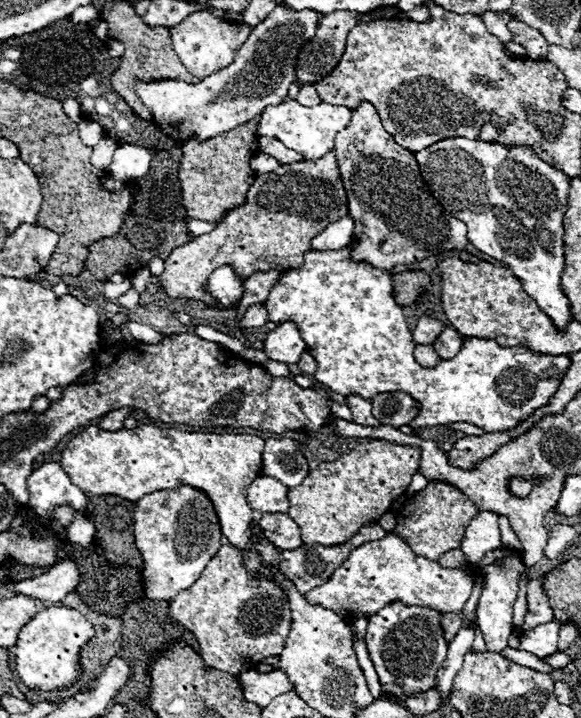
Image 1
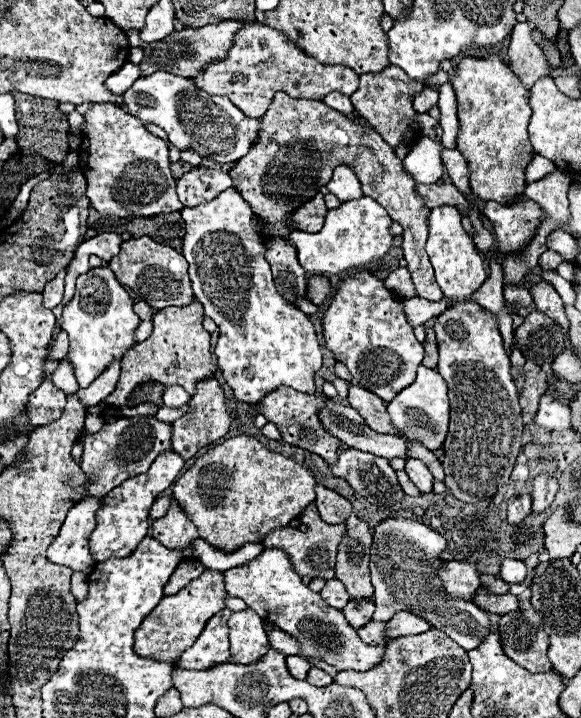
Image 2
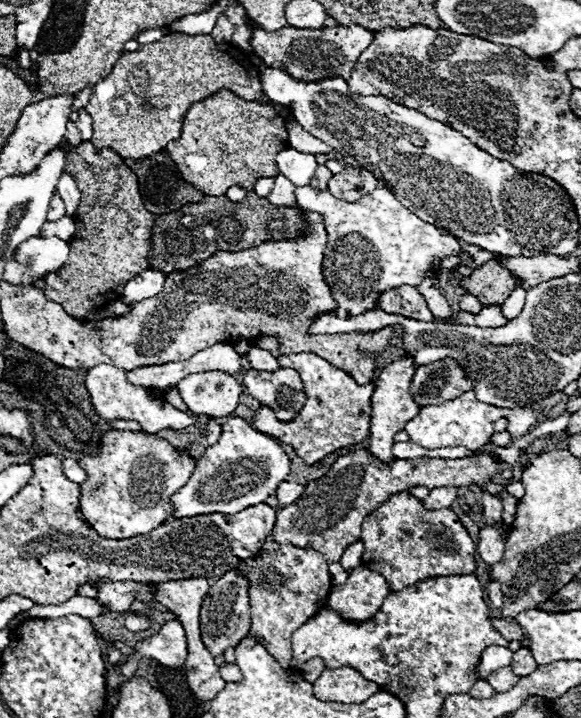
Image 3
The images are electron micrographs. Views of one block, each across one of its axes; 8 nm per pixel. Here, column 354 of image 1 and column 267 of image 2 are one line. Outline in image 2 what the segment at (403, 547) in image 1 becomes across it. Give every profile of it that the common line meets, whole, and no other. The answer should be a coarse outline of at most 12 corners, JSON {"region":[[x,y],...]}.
{"region":[[280,548],[224,572],[226,590],[294,636],[302,658],[364,672],[386,646],[342,610]]}

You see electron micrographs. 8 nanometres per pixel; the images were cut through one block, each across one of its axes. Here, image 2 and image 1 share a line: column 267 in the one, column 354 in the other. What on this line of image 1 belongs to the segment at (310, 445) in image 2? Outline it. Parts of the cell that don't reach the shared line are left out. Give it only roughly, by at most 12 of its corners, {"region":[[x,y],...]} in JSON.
{"region":[[350,394],[346,404],[362,426],[380,424],[370,400]]}

